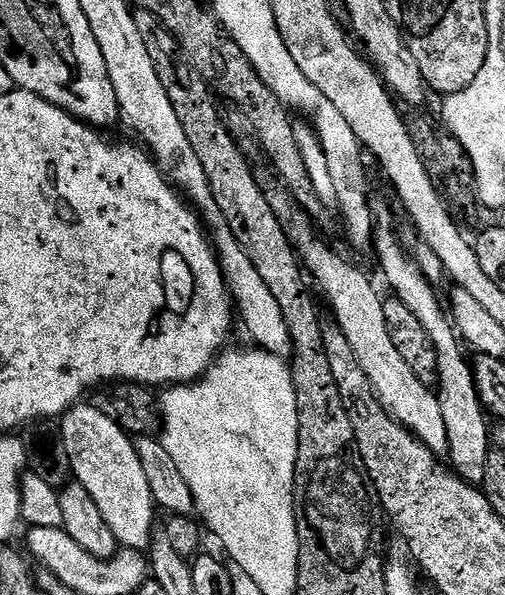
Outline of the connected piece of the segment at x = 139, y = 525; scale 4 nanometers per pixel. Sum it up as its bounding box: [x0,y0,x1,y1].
[59,406,157,550]

